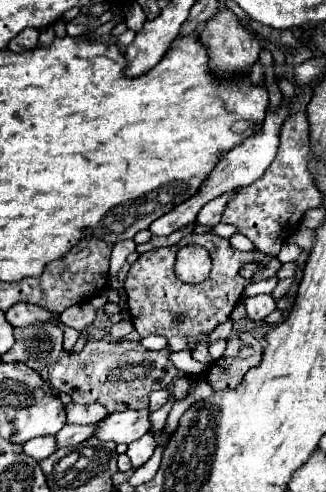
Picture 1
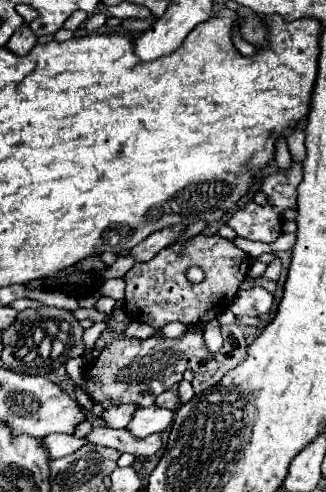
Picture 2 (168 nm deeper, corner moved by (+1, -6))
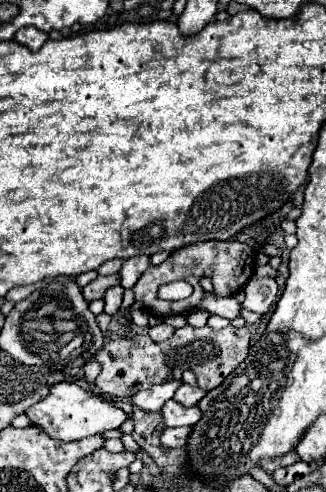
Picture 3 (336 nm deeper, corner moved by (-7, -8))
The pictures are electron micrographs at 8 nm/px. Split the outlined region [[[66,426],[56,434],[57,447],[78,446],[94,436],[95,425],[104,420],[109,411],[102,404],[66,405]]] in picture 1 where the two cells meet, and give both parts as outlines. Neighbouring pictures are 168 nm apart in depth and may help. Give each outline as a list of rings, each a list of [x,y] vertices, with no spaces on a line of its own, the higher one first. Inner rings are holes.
[[[71,403],[66,405],[65,413],[66,424],[94,426],[110,414],[102,404],[98,403],[88,405]]]
[[[66,424],[66,426],[63,426],[60,432],[56,434],[57,447],[78,446],[81,442],[85,442],[85,440],[93,437],[94,431],[94,425]]]

